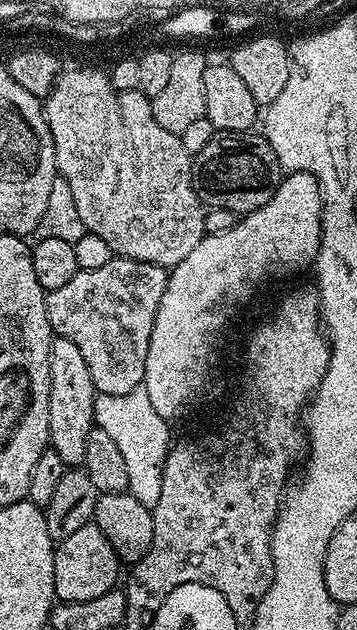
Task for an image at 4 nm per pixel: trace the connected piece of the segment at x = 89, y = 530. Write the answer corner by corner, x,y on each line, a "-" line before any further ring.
92,522
80,526
80,530
68,534
68,538
57,541
54,550
54,595
68,604
100,598
100,594
108,594
108,590
119,583
118,568
118,555
100,529

